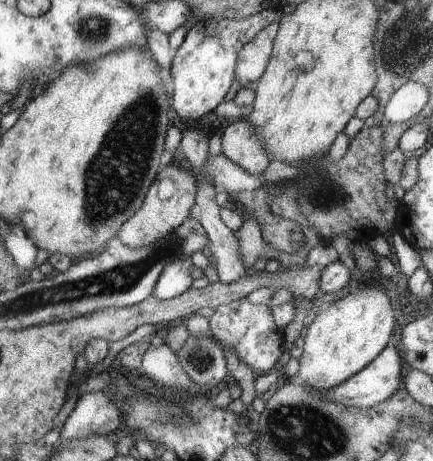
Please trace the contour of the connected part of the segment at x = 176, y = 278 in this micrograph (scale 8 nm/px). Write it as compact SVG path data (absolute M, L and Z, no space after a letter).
M181 255L176 261L169 262L161 271L153 295L161 300L169 300L191 289L193 278L191 255Z

